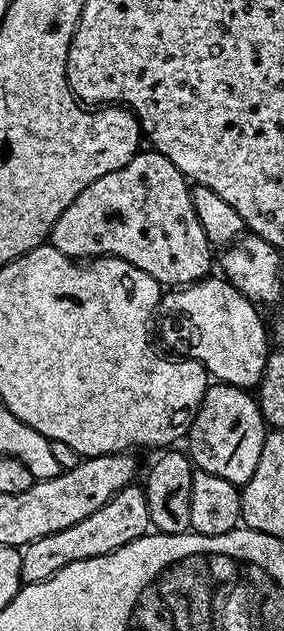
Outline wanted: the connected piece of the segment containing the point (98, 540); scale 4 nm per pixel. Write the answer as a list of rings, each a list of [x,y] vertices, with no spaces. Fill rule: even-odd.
[[[131,485],[120,489],[116,497],[112,497],[92,517],[84,517],[76,525],[68,529],[60,529],[56,533],[48,533],[48,537],[40,537],[21,548],[20,577],[23,584],[48,581],[64,565],[72,565],[72,561],[84,561],[92,557],[100,557],[136,541],[151,530],[148,517],[148,501],[146,492],[141,486]]]

